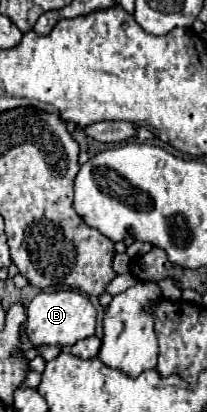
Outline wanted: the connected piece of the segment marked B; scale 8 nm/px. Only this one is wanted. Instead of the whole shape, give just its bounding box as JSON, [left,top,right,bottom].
[25,291,97,347]

